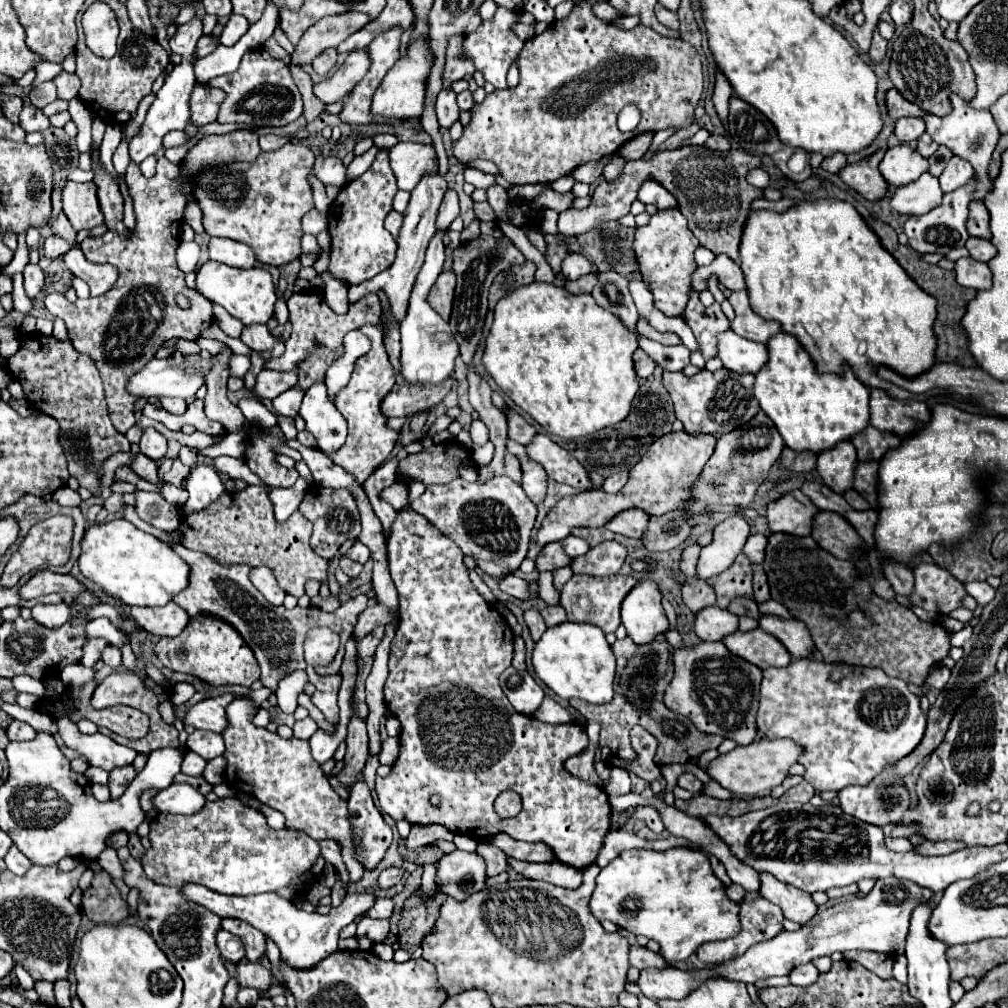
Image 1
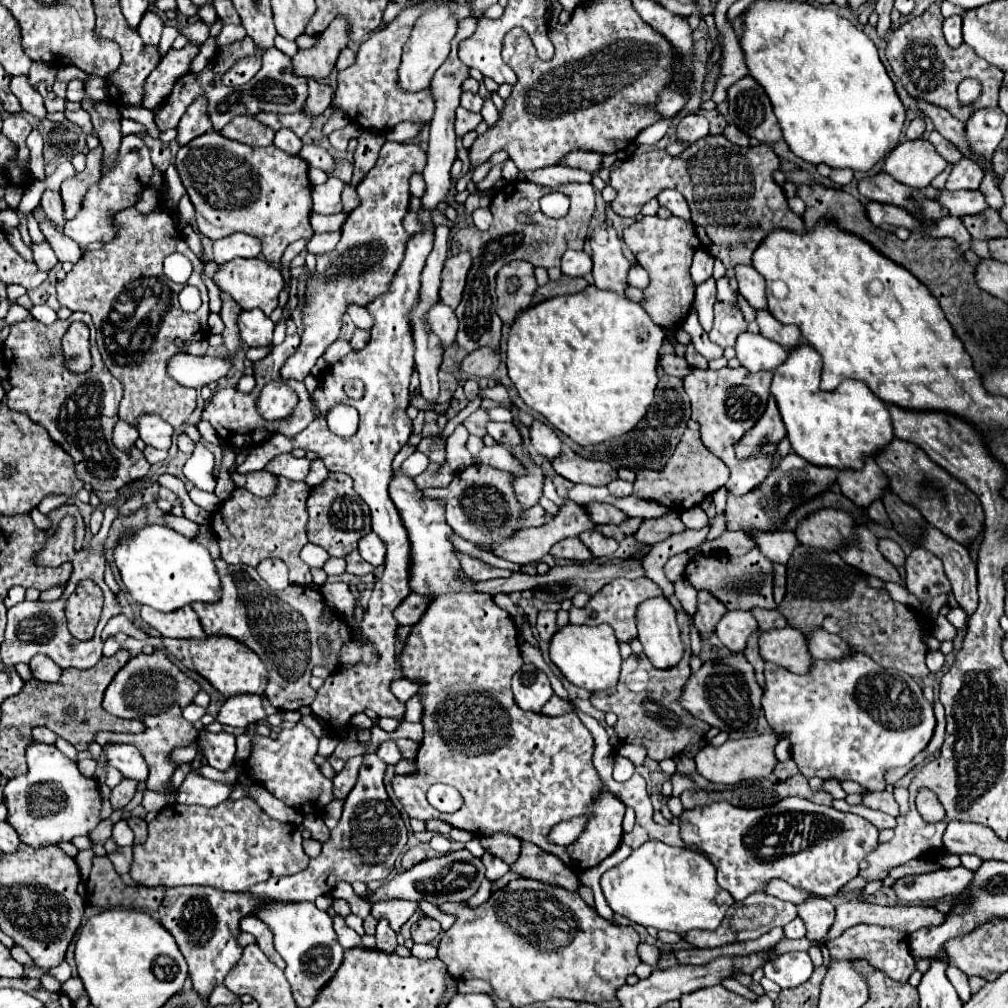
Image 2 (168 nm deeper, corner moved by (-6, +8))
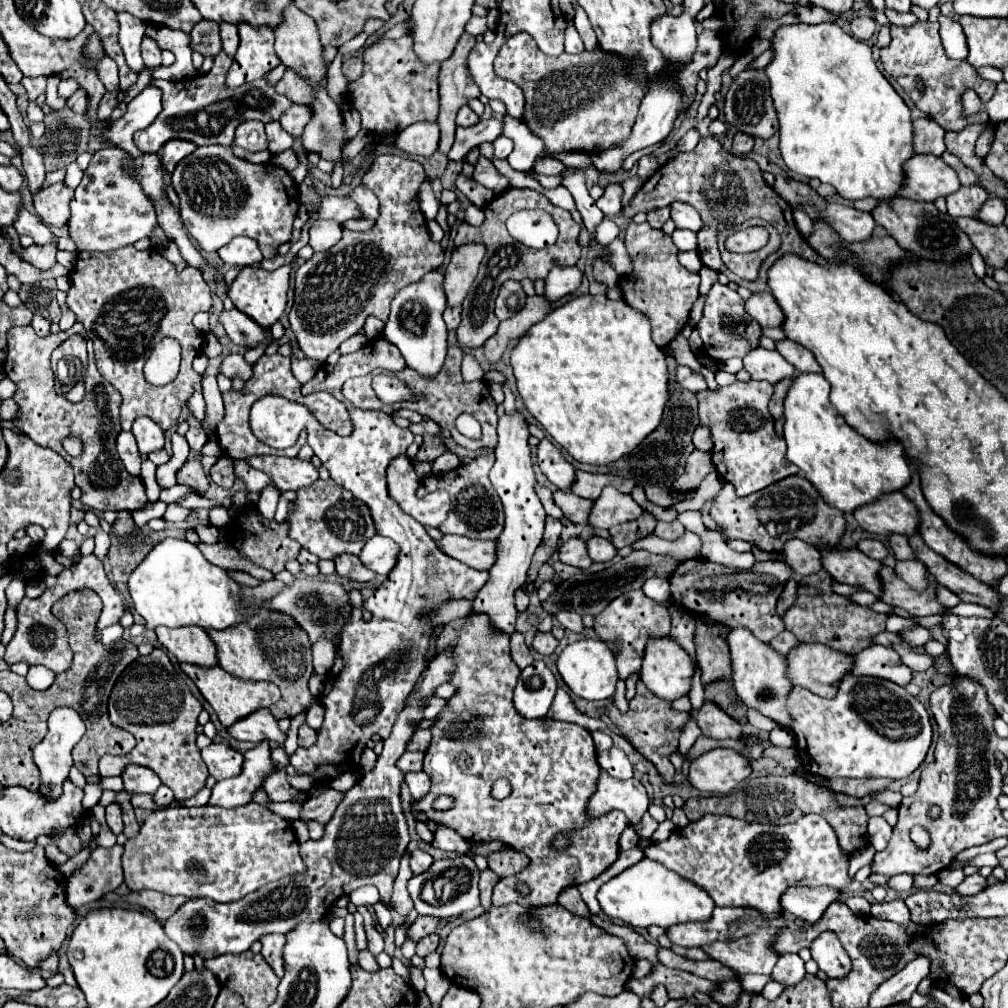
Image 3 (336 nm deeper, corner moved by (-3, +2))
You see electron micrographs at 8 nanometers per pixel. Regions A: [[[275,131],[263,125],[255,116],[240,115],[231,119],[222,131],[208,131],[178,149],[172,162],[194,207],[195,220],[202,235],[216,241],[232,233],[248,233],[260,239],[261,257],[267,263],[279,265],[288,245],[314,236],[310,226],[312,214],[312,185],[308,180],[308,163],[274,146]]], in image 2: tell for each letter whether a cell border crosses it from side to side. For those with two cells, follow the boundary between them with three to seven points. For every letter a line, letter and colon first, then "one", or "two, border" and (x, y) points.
A: two, border (218, 132), (250, 146), (257, 147), (273, 144)

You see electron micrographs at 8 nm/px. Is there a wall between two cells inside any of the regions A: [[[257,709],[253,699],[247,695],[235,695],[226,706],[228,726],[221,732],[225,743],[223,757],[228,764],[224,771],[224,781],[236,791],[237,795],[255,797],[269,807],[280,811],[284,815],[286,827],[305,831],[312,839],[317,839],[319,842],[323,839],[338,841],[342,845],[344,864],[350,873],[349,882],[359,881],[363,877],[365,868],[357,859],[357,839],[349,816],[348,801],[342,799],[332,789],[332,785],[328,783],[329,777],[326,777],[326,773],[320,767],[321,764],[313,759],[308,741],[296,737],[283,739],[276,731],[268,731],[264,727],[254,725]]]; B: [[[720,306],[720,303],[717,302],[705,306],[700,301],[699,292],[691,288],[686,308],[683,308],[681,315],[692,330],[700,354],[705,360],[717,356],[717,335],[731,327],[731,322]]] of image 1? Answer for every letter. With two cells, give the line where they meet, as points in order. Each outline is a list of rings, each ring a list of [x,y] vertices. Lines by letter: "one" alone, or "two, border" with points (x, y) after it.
A: one
B: one

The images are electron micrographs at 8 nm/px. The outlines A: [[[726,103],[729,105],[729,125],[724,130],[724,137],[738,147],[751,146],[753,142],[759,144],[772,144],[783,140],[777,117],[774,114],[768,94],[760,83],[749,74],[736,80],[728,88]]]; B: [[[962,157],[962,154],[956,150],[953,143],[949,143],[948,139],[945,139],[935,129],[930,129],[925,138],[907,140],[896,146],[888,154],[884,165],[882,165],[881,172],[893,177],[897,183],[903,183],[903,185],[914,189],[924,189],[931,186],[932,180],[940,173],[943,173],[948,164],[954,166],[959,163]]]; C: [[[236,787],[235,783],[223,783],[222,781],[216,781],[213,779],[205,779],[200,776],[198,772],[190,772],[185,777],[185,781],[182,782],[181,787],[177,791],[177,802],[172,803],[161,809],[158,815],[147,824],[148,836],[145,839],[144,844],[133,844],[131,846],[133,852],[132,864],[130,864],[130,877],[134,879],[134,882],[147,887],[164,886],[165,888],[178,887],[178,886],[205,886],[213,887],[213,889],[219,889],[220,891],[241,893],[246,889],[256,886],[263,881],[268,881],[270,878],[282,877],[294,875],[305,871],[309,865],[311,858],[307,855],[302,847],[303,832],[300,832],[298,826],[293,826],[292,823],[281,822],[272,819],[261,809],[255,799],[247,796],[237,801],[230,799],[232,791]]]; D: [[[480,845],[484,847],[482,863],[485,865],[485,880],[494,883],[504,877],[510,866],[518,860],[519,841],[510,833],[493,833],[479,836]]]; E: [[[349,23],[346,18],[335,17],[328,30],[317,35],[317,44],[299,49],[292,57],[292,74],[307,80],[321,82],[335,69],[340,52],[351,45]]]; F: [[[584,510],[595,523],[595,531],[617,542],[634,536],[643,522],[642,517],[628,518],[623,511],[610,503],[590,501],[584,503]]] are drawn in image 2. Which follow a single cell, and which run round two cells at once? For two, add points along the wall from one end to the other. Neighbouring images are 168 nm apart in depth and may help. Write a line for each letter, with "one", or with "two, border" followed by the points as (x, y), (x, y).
A: two, border (730, 123), (742, 130), (752, 142)
B: two, border (924, 138), (931, 143), (948, 163)
C: two, border (230, 799), (210, 807), (202, 804), (177, 803)
D: two, border (485, 853), (489, 852), (501, 858), (509, 866)
E: one
F: two, border (627, 518), (617, 524), (601, 523), (595, 525)

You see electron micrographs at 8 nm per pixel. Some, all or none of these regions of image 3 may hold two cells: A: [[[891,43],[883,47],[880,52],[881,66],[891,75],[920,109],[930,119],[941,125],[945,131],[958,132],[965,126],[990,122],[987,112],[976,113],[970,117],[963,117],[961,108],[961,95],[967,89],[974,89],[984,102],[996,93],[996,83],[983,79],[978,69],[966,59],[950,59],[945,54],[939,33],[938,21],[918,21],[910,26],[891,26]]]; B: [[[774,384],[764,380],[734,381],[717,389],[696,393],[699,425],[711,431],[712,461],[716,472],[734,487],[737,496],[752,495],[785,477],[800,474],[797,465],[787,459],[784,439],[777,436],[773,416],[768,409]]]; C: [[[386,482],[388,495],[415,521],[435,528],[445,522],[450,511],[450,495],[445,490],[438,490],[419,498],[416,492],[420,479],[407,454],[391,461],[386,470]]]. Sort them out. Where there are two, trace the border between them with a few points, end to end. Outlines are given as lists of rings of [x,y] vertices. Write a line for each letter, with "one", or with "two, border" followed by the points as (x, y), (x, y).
A: one
B: one
C: one

